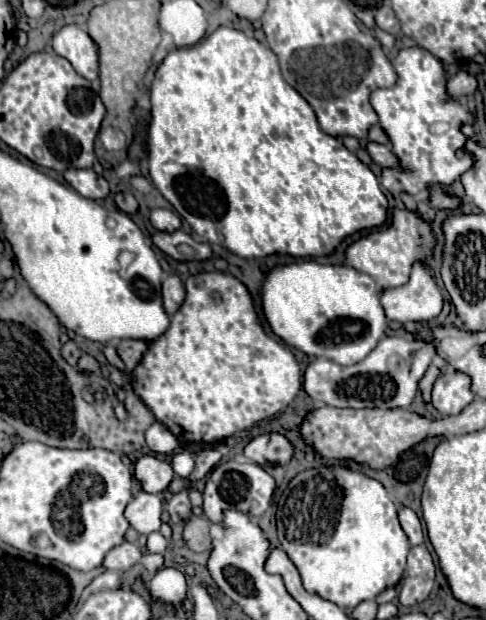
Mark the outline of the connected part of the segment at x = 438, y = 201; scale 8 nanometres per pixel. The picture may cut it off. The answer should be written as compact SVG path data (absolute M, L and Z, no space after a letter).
M435 188L435 190L429 192L429 200L431 200L431 204L435 208L457 208L461 204L459 198L451 198L451 196L443 194L439 188Z

